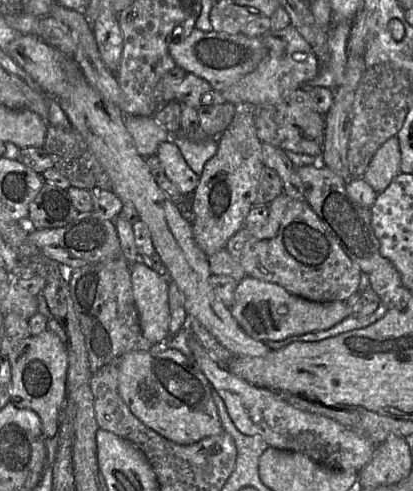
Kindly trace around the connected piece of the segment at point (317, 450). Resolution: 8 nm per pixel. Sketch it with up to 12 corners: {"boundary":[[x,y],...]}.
{"boundary":[[188,347],[244,435],[360,471],[374,443]]}

